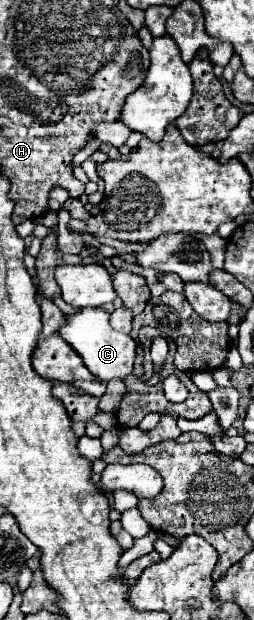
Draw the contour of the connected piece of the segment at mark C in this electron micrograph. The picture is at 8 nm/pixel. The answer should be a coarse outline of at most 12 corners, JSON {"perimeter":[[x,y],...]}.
{"perimeter":[[103,308],[67,316],[59,334],[99,380],[133,372],[135,340]]}

